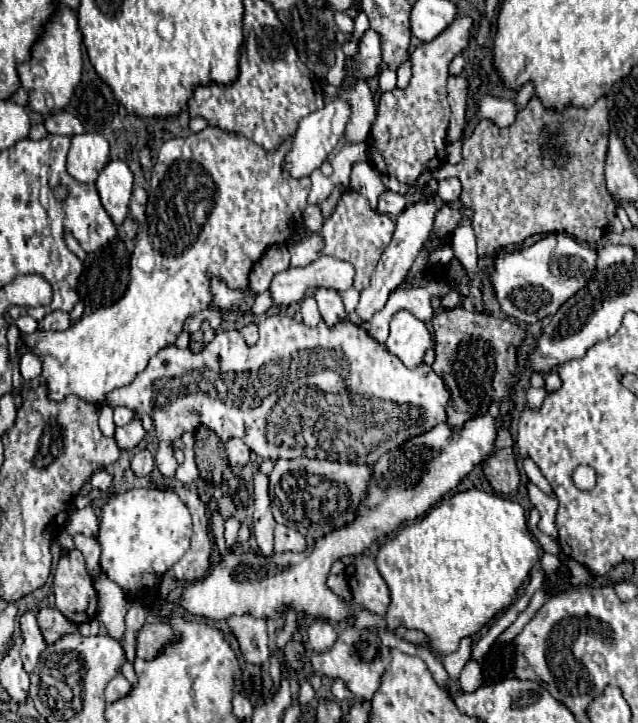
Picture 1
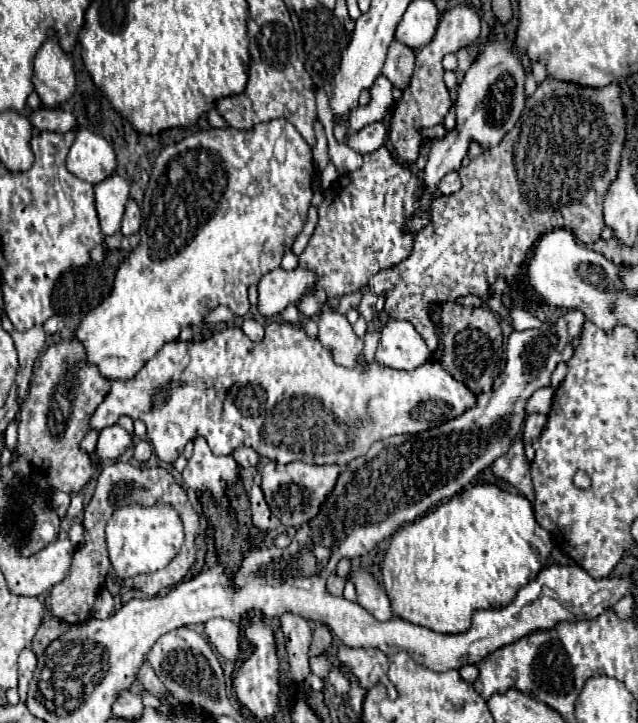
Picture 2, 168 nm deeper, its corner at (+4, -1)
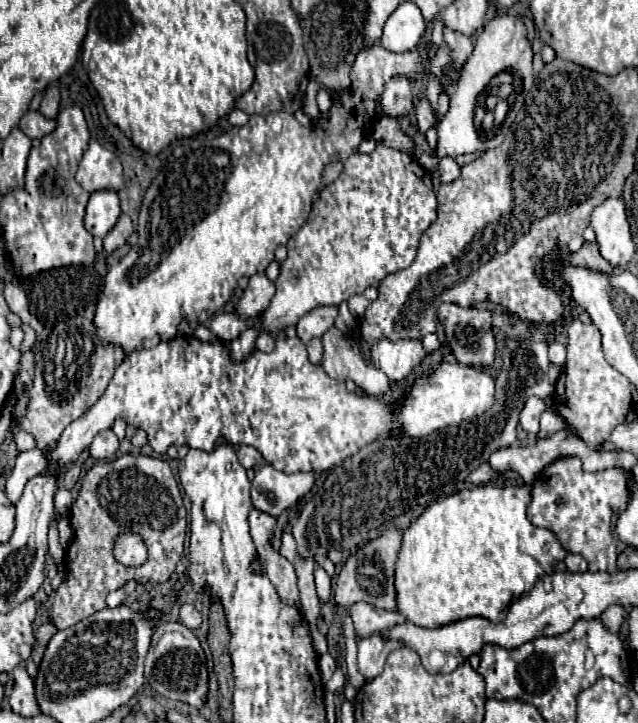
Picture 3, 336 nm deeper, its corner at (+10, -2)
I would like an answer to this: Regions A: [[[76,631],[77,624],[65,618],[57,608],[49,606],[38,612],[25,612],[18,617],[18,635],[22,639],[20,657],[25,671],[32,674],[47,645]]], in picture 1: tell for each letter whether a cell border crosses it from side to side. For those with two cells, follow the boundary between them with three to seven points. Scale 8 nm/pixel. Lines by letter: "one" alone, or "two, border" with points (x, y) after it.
A: two, border (35, 612), (39, 631), (47, 644)

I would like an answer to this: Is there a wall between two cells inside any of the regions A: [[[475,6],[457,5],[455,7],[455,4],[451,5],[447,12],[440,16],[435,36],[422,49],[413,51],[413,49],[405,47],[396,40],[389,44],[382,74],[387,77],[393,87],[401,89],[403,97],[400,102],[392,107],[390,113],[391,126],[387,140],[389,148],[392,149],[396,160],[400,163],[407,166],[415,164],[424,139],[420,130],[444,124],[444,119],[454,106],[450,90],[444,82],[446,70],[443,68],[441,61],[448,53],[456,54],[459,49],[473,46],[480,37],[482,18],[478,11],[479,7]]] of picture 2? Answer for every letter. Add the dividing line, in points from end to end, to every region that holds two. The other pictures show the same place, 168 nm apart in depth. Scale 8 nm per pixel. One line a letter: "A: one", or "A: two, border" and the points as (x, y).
A: two, border (416, 51), (410, 81), (402, 91)

